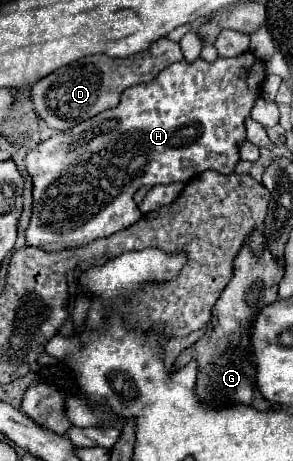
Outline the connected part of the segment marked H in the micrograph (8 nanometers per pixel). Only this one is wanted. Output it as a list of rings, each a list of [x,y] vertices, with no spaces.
[[[244,52],[232,60],[180,60],[164,68],[148,84],[126,88],[116,108],[34,146],[24,160],[34,180],[34,212],[26,230],[26,244],[46,252],[86,246],[96,238],[110,236],[134,224],[132,196],[142,186],[188,182],[204,170],[232,174],[240,160],[240,144],[246,140],[246,120],[262,96],[266,70],[266,62],[258,60],[252,52]]]

